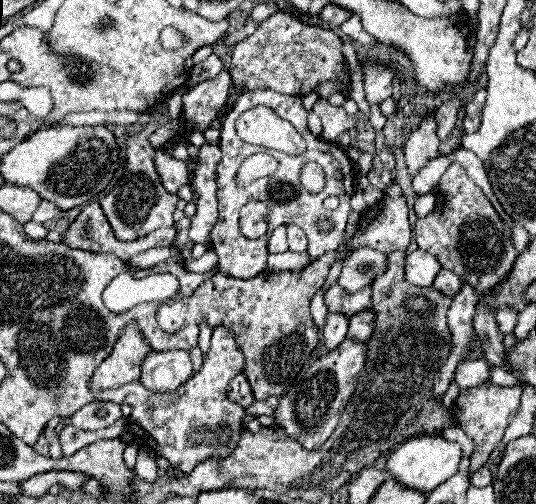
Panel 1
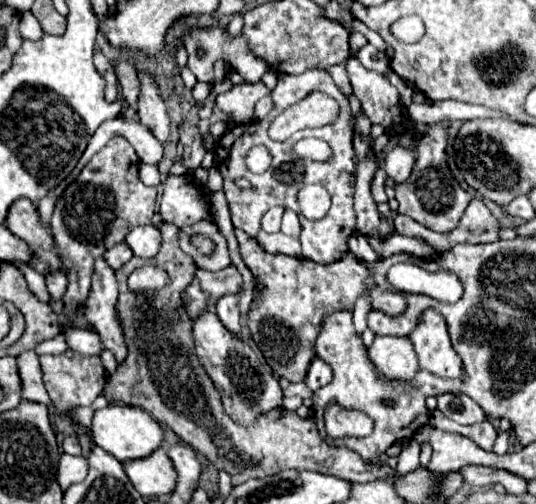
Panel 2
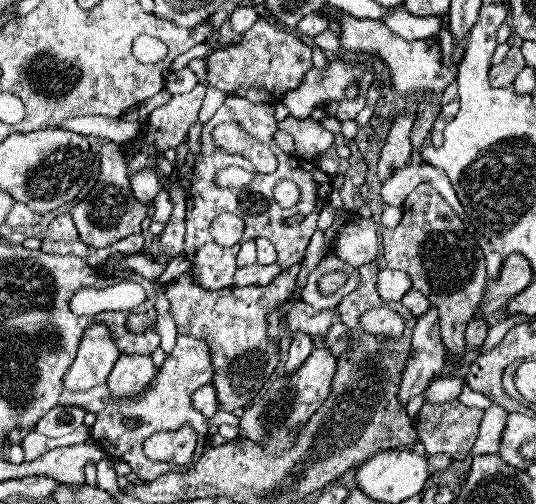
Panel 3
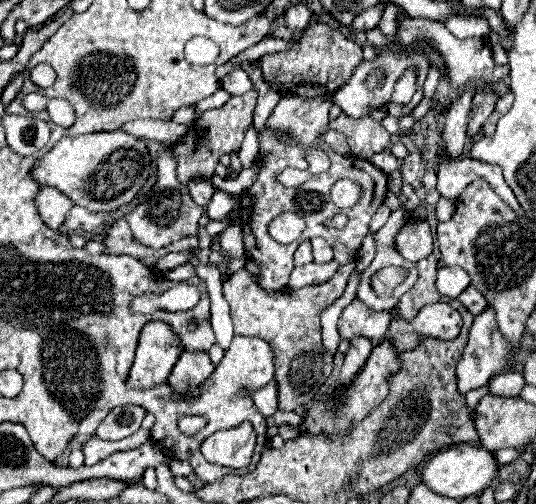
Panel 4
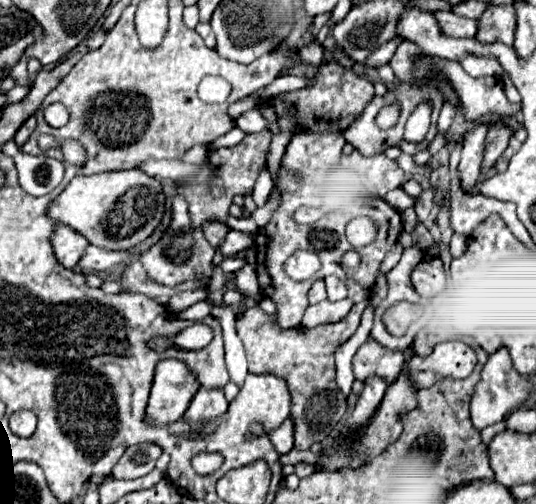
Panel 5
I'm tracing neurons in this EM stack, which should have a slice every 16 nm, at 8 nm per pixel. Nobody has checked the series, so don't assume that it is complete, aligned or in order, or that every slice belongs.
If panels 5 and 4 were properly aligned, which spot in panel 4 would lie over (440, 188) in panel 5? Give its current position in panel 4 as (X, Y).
(427, 150)

